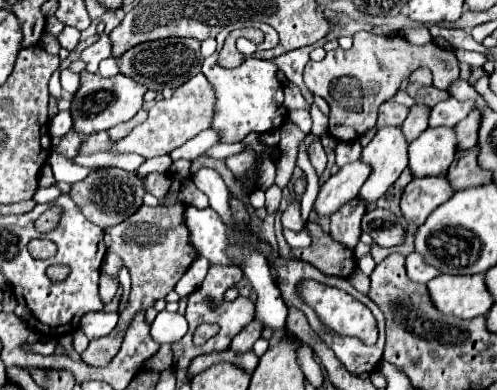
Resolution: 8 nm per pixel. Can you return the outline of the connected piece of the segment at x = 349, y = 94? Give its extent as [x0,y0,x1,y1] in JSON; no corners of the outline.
[304,30,460,140]

